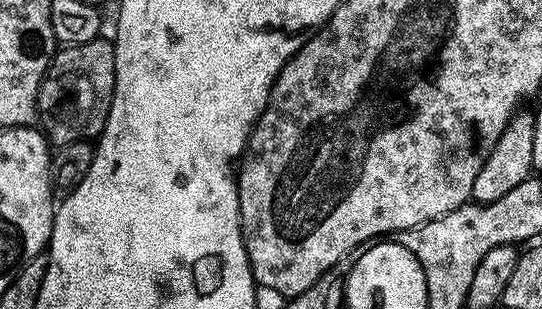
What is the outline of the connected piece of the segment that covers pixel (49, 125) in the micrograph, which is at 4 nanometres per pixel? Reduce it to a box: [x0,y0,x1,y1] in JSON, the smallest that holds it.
[36,37,116,148]

